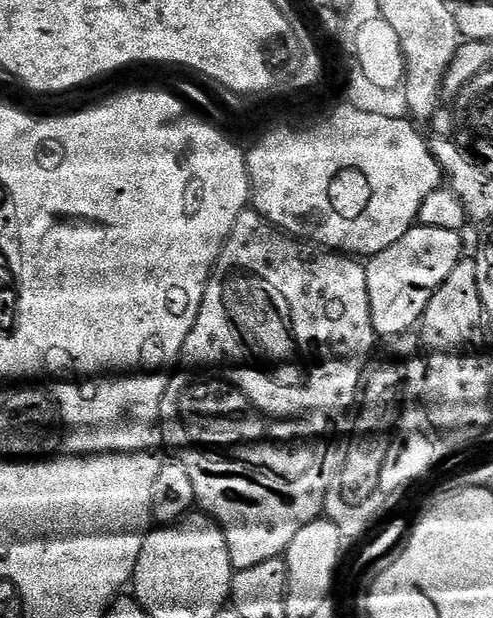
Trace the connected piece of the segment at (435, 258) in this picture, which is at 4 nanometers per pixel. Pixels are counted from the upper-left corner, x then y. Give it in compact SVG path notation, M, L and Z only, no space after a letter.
M411 227L397 245L366 260L369 281L369 313L376 336L398 337L414 332L420 326L425 309L437 289L464 258L464 236L453 229Z

